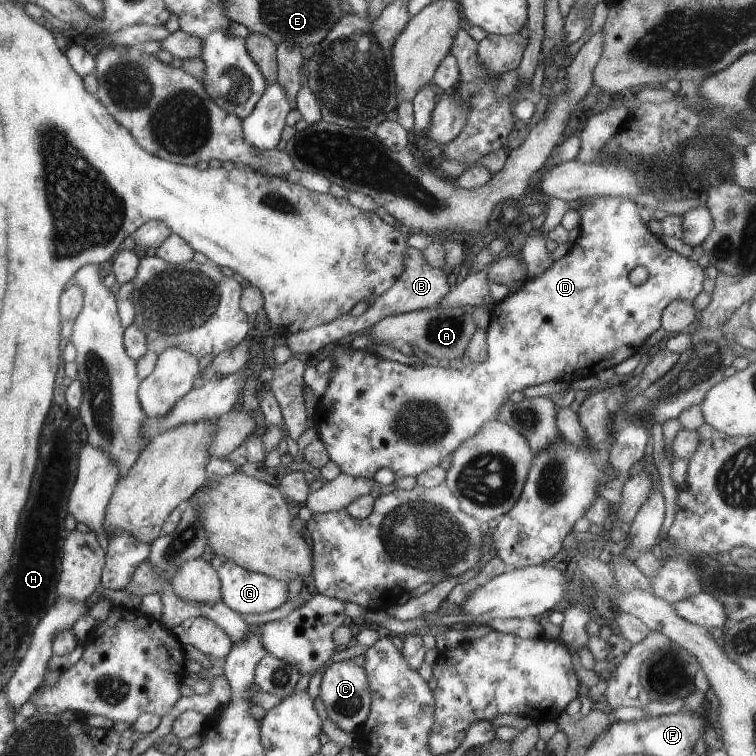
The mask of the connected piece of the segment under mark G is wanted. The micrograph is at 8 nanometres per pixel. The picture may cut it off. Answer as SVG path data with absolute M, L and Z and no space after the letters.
M214 554L209 564L213 570L216 570L220 580L220 600L236 613L263 614L263 612L269 612L279 607L287 600L288 584L284 580L245 570L243 567L233 564L233 561L221 556L221 554Z

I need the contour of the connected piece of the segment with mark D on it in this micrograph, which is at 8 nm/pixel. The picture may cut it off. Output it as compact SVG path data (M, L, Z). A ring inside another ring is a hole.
M587 197L583 199L586 202L577 208L580 216L580 223L578 224L579 234L574 242L571 243L569 250L561 258L553 261L544 271L541 271L539 276L523 280L519 289L508 293L505 298L492 304L486 318L486 325L484 326L488 348L485 362L477 364L461 361L460 363L451 364L446 367L423 366L422 368L413 368L400 364L397 361L391 361L379 356L375 357L368 349L351 349L347 344L335 344L334 351L332 352L330 378L325 391L318 399L312 419L317 431L317 437L325 447L328 457L337 464L341 473L352 477L371 479L376 470L379 470L381 467L387 467L395 474L395 478L404 476L416 477L420 472L439 465L444 456L454 451L466 438L473 436L486 420L495 419L494 412L507 399L507 394L521 391L525 387L538 385L547 381L577 380L585 376L596 375L603 368L614 367L622 360L633 356L643 346L648 336L660 327L660 316L667 304L675 299L692 300L702 289L701 282L703 282L704 274L701 266L697 261L690 260L689 257L685 257L667 248L659 237L653 235L647 229L646 223L639 217L637 213L639 206L633 201L625 197ZM641 265L646 268L648 276L643 284L636 286L629 282L627 274L635 266Z

